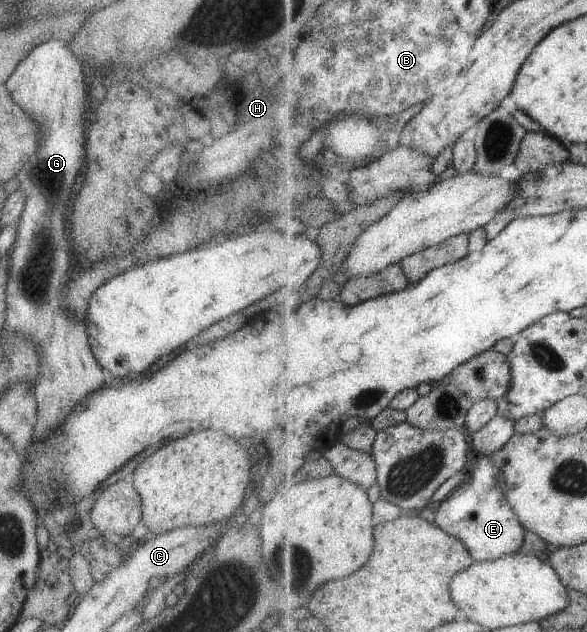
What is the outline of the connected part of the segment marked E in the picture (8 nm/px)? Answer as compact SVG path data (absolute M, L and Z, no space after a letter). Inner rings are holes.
M490 456L479 458L467 479L454 489L438 507L435 521L451 535L459 536L477 562L496 560L520 551L526 538L526 527L507 499L502 471Z

